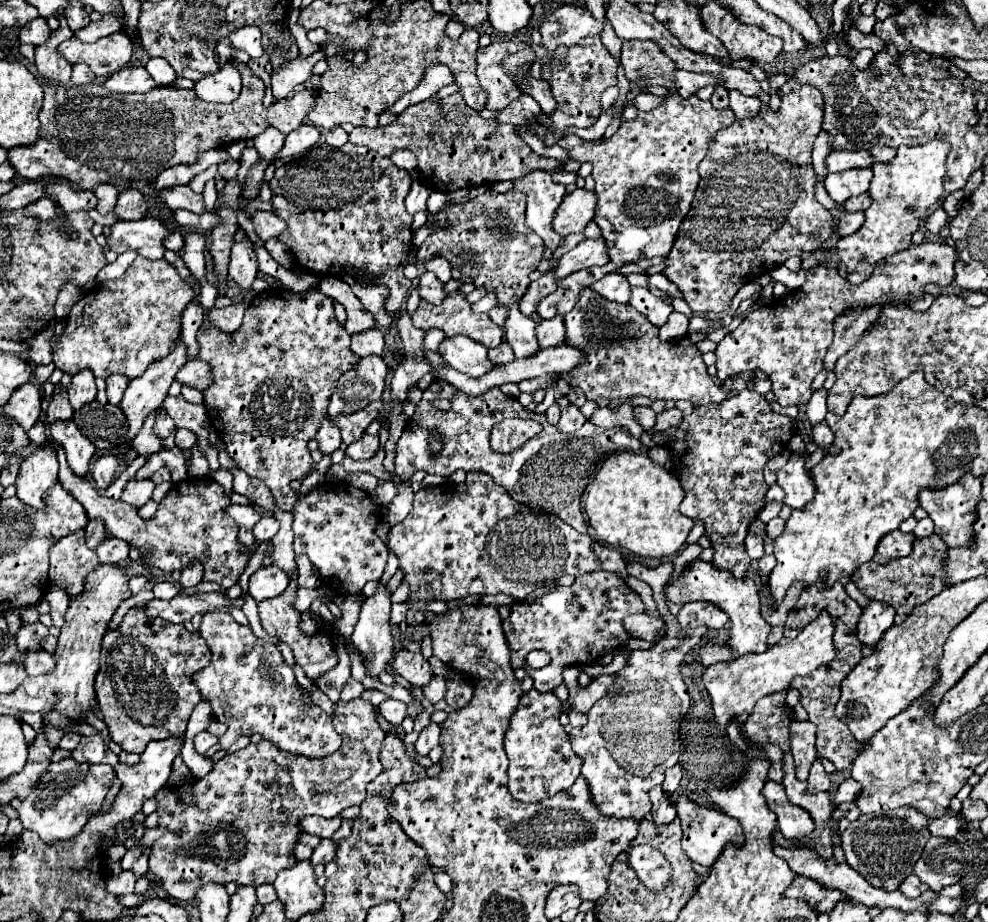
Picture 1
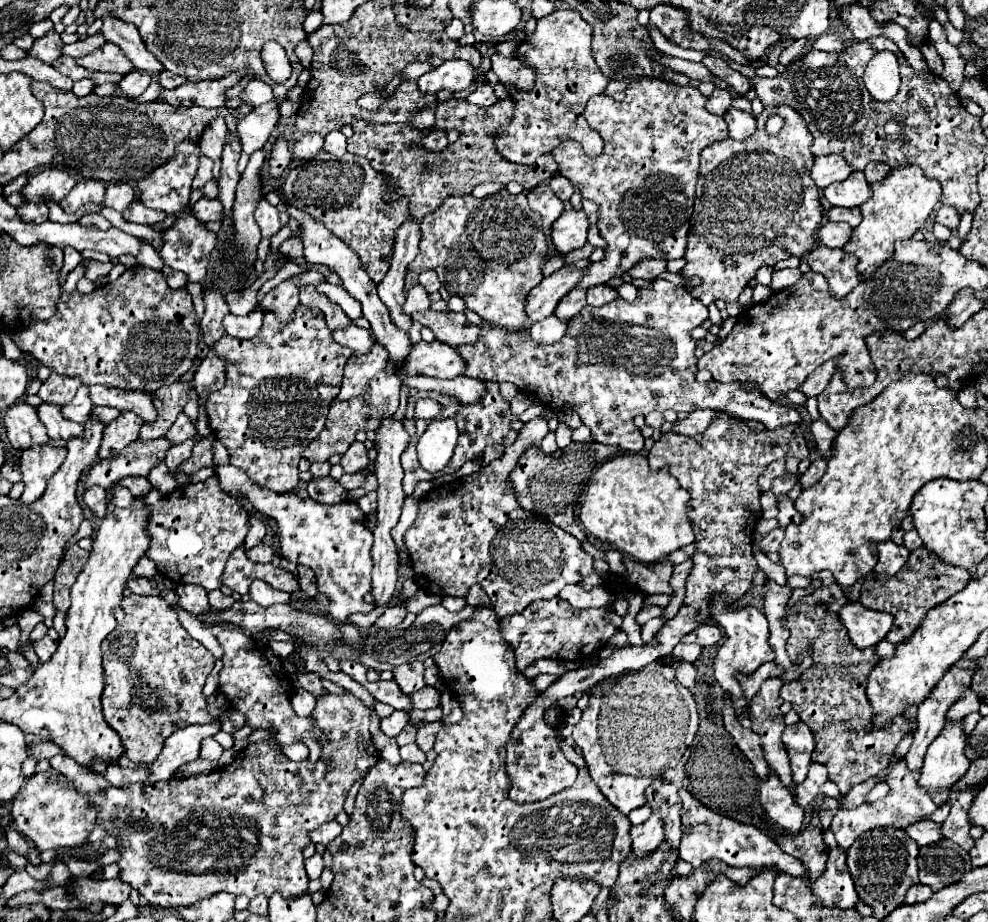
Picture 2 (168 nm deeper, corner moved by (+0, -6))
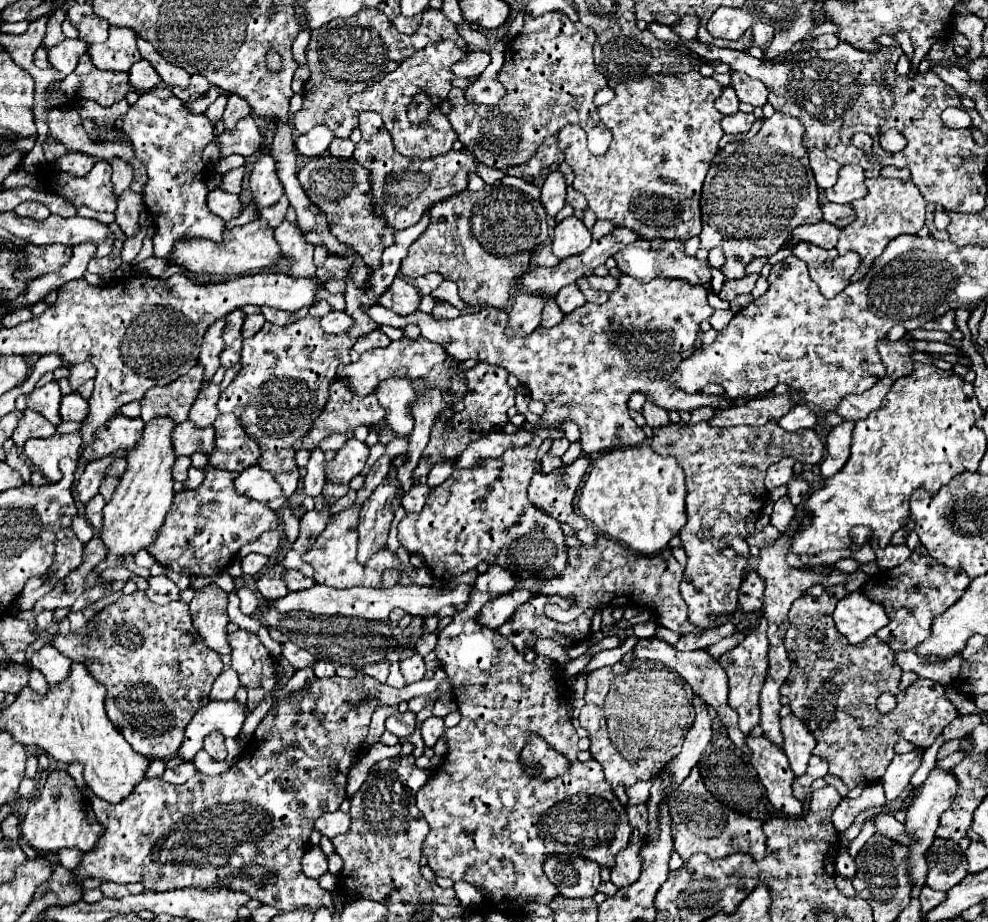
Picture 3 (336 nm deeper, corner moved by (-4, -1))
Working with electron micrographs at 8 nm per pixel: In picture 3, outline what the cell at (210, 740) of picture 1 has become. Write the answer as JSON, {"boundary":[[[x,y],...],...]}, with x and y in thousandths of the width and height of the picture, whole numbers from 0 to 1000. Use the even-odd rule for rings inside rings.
{"boundary":[[[213,795],[206,802],[206,815],[219,823],[219,825],[227,825],[229,823],[229,810],[227,810],[227,799],[223,799],[223,795]]]}

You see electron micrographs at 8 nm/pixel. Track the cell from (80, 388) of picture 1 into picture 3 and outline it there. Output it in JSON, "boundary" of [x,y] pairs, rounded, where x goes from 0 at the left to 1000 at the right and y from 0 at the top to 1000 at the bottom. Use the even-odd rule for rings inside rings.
{"boundary":[[[71,426],[63,431],[61,450],[65,457],[83,457],[89,450],[89,435],[81,426]]]}

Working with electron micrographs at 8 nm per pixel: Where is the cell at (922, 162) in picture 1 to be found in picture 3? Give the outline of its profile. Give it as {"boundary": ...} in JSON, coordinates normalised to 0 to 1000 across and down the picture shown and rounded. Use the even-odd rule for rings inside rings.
{"boundary":[[[887,192],[887,194],[877,194],[877,203],[879,203],[879,211],[874,216],[868,216],[862,220],[862,225],[866,227],[866,240],[852,248],[848,266],[846,266],[846,270],[850,274],[866,272],[872,279],[868,294],[862,298],[862,305],[868,305],[879,296],[885,281],[895,272],[895,268],[905,257],[909,257],[913,253],[927,255],[935,246],[937,218],[935,218],[931,205],[923,196]]]}

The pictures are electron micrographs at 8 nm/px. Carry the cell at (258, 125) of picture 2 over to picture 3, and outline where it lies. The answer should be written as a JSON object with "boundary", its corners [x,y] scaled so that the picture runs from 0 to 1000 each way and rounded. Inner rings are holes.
{"boundary":[[[251,125],[251,127],[247,127],[247,131],[241,131],[241,136],[235,144],[225,142],[219,149],[219,155],[223,157],[225,170],[235,168],[235,166],[253,170],[255,166],[259,166],[263,162],[265,146],[263,146],[263,140],[261,140],[259,131]]]}

